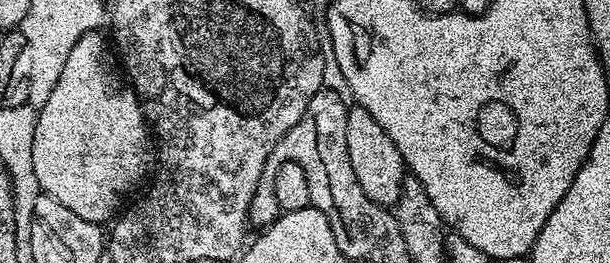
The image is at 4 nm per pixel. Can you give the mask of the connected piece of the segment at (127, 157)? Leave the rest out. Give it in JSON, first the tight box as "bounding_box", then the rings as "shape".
{"bounding_box":[33,31,151,223],"shape":[[[96,31],[87,33],[81,39],[77,39],[73,51],[69,51],[69,59],[65,59],[65,67],[61,71],[61,79],[57,79],[57,87],[53,87],[53,95],[49,95],[49,99],[43,104],[42,109],[38,110],[35,138],[33,139],[33,171],[37,171],[40,190],[58,201],[58,203],[63,203],[65,207],[69,207],[74,215],[96,223],[103,223],[103,220],[118,207],[119,200],[146,175],[147,164],[151,161],[151,153],[147,150],[149,126],[147,118],[143,116],[143,106],[139,98],[136,97],[134,89],[124,84],[118,72],[116,72],[117,74],[111,73],[110,67],[107,66],[107,49],[103,46],[103,35],[102,32]]]}

